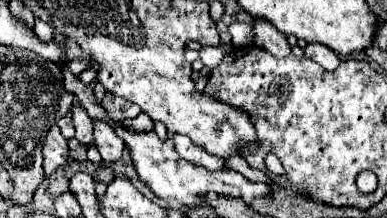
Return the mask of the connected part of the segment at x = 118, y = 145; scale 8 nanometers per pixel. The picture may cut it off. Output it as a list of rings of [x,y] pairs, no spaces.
[[[95,122],[95,146],[101,152],[103,162],[119,162],[121,152],[125,148],[125,142],[117,138],[117,134],[103,122]]]

